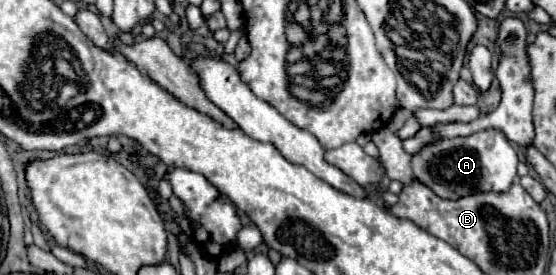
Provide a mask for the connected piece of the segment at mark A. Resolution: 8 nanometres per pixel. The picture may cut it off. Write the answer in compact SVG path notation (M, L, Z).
M495 128L475 132L467 138L451 138L451 140L439 140L437 144L427 144L419 154L413 154L413 172L415 178L419 178L423 184L433 188L437 196L441 198L457 198L457 196L467 196L469 192L505 192L513 184L517 176L517 152L505 140L503 132L497 132Z

